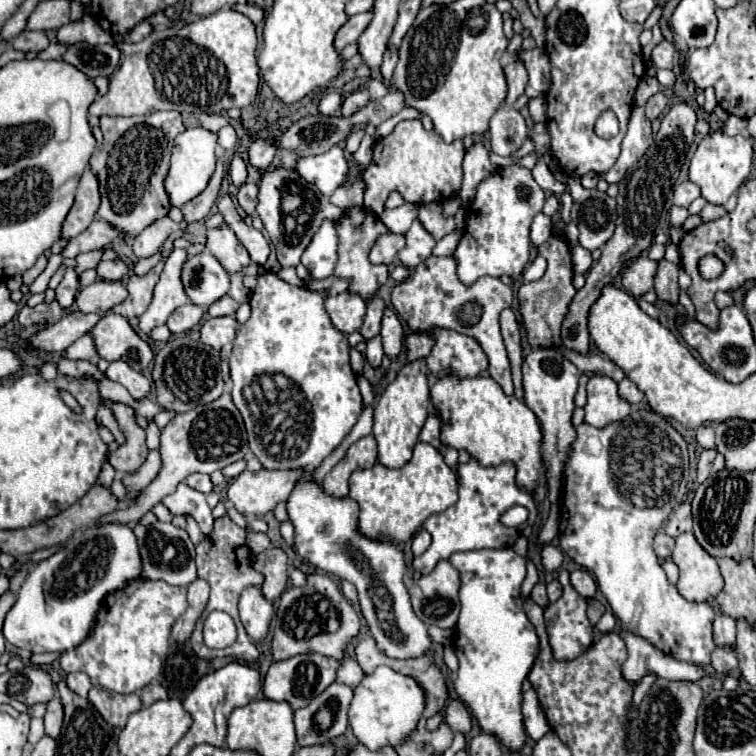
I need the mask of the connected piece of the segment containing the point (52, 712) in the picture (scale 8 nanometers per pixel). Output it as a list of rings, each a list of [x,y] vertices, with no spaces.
[[[54,696],[54,698],[48,702],[46,716],[44,716],[46,736],[50,736],[50,738],[58,738],[58,734],[60,734],[60,728],[62,728],[62,718],[64,718],[64,712],[62,712],[60,698],[58,698],[58,696]]]

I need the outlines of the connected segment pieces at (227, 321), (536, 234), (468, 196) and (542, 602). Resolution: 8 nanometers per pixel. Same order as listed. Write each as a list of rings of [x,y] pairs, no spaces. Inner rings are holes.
[[[232,316],[210,318],[210,320],[204,322],[204,326],[200,330],[200,336],[202,336],[204,344],[208,344],[216,350],[222,350],[226,344],[230,344],[234,340],[236,330],[238,330],[238,322]]]
[[[538,214],[532,222],[532,232],[530,232],[530,240],[534,246],[544,244],[548,238],[552,236],[552,218],[546,214]]]
[[[474,142],[474,146],[464,156],[464,176],[462,176],[462,186],[458,192],[464,208],[468,208],[468,204],[474,200],[478,184],[494,172],[496,168],[490,164],[490,156],[486,148],[482,146],[482,142]]]
[[[536,584],[534,586],[534,590],[532,590],[532,594],[530,594],[530,598],[538,604],[538,606],[542,606],[542,608],[546,608],[548,606],[548,598],[546,598],[546,586],[544,584]]]

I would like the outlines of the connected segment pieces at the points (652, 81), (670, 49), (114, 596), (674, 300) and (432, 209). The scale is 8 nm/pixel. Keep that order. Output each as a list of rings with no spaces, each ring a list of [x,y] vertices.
[[[656,77],[642,78],[634,95],[634,104],[636,106],[645,106],[648,98],[657,92],[662,92],[666,96],[671,97],[673,95],[673,88],[663,88]]]
[[[664,40],[662,44],[658,44],[654,50],[652,50],[652,62],[658,66],[658,68],[668,68],[672,70],[674,68],[674,46]]]
[[[136,578],[128,582],[124,588],[108,594],[98,610],[96,624],[92,634],[74,650],[62,652],[58,662],[60,668],[68,672],[84,672],[90,676],[94,686],[100,686],[104,690],[116,692],[116,694],[132,694],[136,690],[142,690],[146,684],[160,677],[162,666],[168,655],[168,638],[172,624],[176,622],[178,616],[182,616],[188,608],[186,602],[186,588],[184,586],[172,586],[164,580],[146,580],[146,578]]]
[[[660,260],[654,282],[656,282],[654,284],[656,296],[660,300],[676,306],[678,304],[678,266],[668,260]]]
[[[438,202],[422,204],[422,206],[420,206],[418,220],[422,222],[422,226],[424,226],[436,240],[442,240],[446,234],[456,232],[456,230],[462,230],[462,228],[466,226],[466,224],[464,224],[464,220],[466,220],[466,210],[460,208],[454,218],[444,218],[444,216],[442,216],[442,206],[440,206]]]

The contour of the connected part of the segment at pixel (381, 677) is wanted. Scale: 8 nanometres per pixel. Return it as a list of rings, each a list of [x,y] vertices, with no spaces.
[[[388,666],[376,668],[372,676],[364,680],[354,690],[354,698],[348,710],[348,720],[354,736],[370,750],[380,750],[382,746],[396,746],[406,740],[406,734],[416,730],[416,724],[424,710],[424,692],[410,676],[400,676]]]

